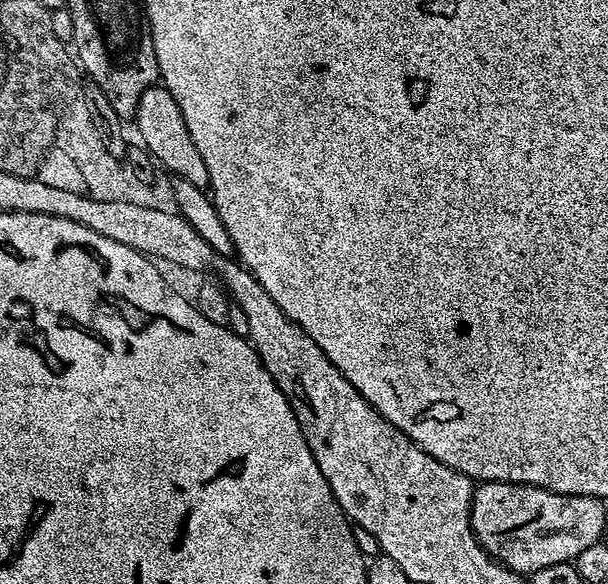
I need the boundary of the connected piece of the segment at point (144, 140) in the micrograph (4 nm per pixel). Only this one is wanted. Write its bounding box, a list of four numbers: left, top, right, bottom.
[134,83,208,189]

